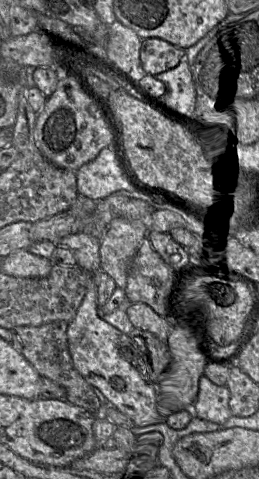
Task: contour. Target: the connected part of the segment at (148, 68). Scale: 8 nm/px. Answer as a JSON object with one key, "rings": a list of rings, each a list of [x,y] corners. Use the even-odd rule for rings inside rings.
{"rings":[[[160,38],[142,39],[140,61],[146,74],[157,75],[176,67],[185,55],[183,48]]]}

